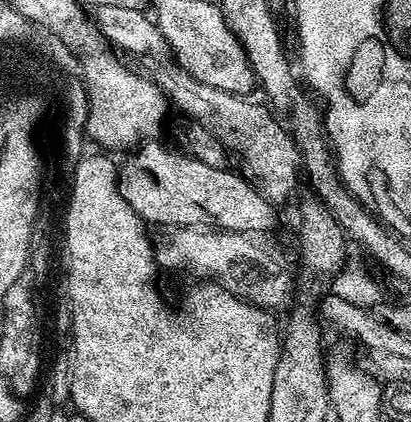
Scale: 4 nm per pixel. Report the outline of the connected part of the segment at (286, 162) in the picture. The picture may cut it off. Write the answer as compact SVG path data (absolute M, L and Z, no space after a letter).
M162 63L152 72L154 82L167 100L173 106L175 103L193 122L208 129L227 152L234 154L235 151L242 158L241 176L265 199L273 205L284 202L298 185L300 156L294 140L286 139L291 132L288 130L282 135L283 131L278 131L278 127L270 123L270 117L275 112L266 115L266 111L262 111L262 101L252 101L250 97L212 88L211 85L206 85L188 72L182 71L179 66L169 65Z

